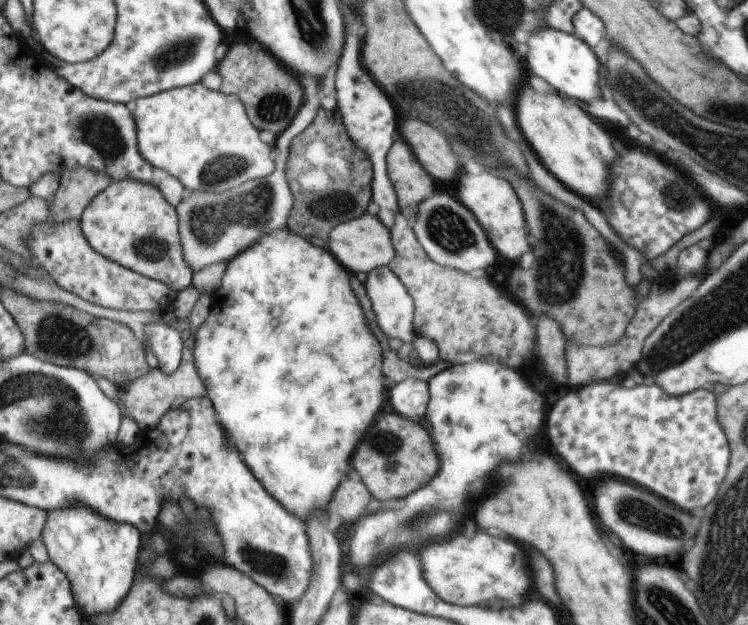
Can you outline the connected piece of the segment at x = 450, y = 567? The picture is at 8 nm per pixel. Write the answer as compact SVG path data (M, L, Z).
M473 532L469 538L455 534L449 540L429 542L419 548L417 558L424 565L424 577L436 596L455 606L485 606L499 600L501 605L513 607L531 586L529 568L519 548L485 532Z

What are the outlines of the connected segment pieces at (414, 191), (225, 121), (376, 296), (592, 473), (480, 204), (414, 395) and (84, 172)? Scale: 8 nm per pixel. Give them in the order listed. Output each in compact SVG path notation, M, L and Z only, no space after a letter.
M399 130L394 133L393 144L387 152L385 162L387 178L397 196L399 212L409 210L409 214L414 216L408 219L412 223L416 218L416 209L431 196L431 180L415 160L409 144L403 140Z
M199 83L142 97L132 109L138 148L145 161L179 178L189 191L226 192L274 172L269 146L259 140L256 126L247 120L245 108L235 96L219 94Z
M385 266L373 268L363 277L363 286L365 294L369 298L371 310L375 314L375 322L379 330L385 334L385 338L396 338L402 342L412 342L415 338L413 334L412 320L414 316L414 304L411 296L401 285L401 282Z
M591 384L579 390L571 390L565 396L561 396L551 412L549 412L549 424L547 424L547 438L553 446L553 450L557 452L559 460L563 464L567 464L567 468L583 478L583 480L597 480L601 476L613 476L613 478L621 478L621 480L629 480L631 484L637 484L649 492L657 492L657 496L671 502L675 508L683 510L683 512L691 512L695 508L708 507L714 500L728 470L729 460L731 459L731 447L723 426L721 426L718 417L719 405L716 401L716 396L712 392L705 389L698 389L682 396L669 396L659 384L641 384L641 386L633 386L633 388L621 388L617 384Z
M461 172L455 184L455 190L457 190L457 202L473 214L476 223L484 231L489 245L497 256L501 254L507 260L517 260L523 256L523 252L529 252L529 246L525 244L527 224L523 222L521 204L517 202L515 190L511 190L509 182L505 182L503 178L491 172L475 174Z
M405 378L399 383L391 384L389 404L394 413L409 420L424 419L428 404L428 387L425 381Z
M87 168L71 169L65 176L62 176L59 188L56 191L50 214L53 222L71 222L82 218L91 202L101 192L105 192L113 182L112 176L105 172L95 172Z

